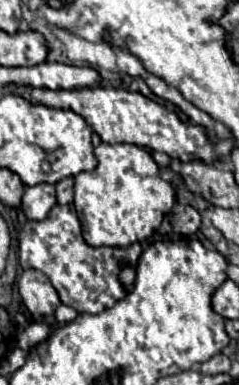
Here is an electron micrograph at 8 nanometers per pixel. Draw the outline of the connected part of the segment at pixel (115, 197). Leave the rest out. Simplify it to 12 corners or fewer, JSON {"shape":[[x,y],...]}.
{"shape":[[95,147],[75,177],[91,247],[149,239],[175,205],[149,151]]}

